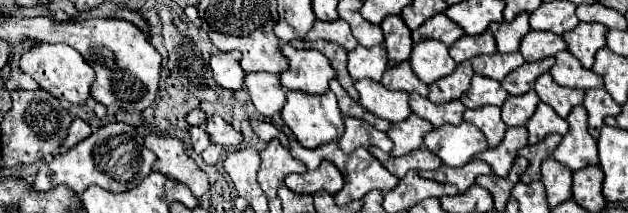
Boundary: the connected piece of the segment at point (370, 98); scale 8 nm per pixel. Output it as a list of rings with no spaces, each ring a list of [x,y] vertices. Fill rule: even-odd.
[[[369,79],[355,81],[355,89],[361,95],[361,105],[369,113],[373,113],[381,119],[387,119],[391,123],[399,123],[411,115],[409,93],[389,91],[381,83],[369,81]]]

